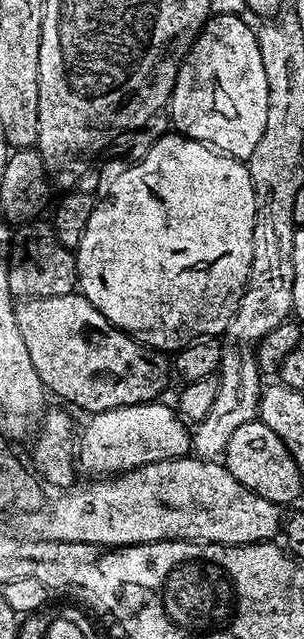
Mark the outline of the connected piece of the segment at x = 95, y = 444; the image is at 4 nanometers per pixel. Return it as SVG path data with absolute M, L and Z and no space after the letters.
M163 402L137 404L136 406L120 406L112 410L93 413L82 432L82 437L76 440L76 464L86 472L106 472L102 474L121 474L133 472L135 468L143 468L145 464L174 460L178 456L187 455L192 448L192 432L185 420L178 415L173 407Z

